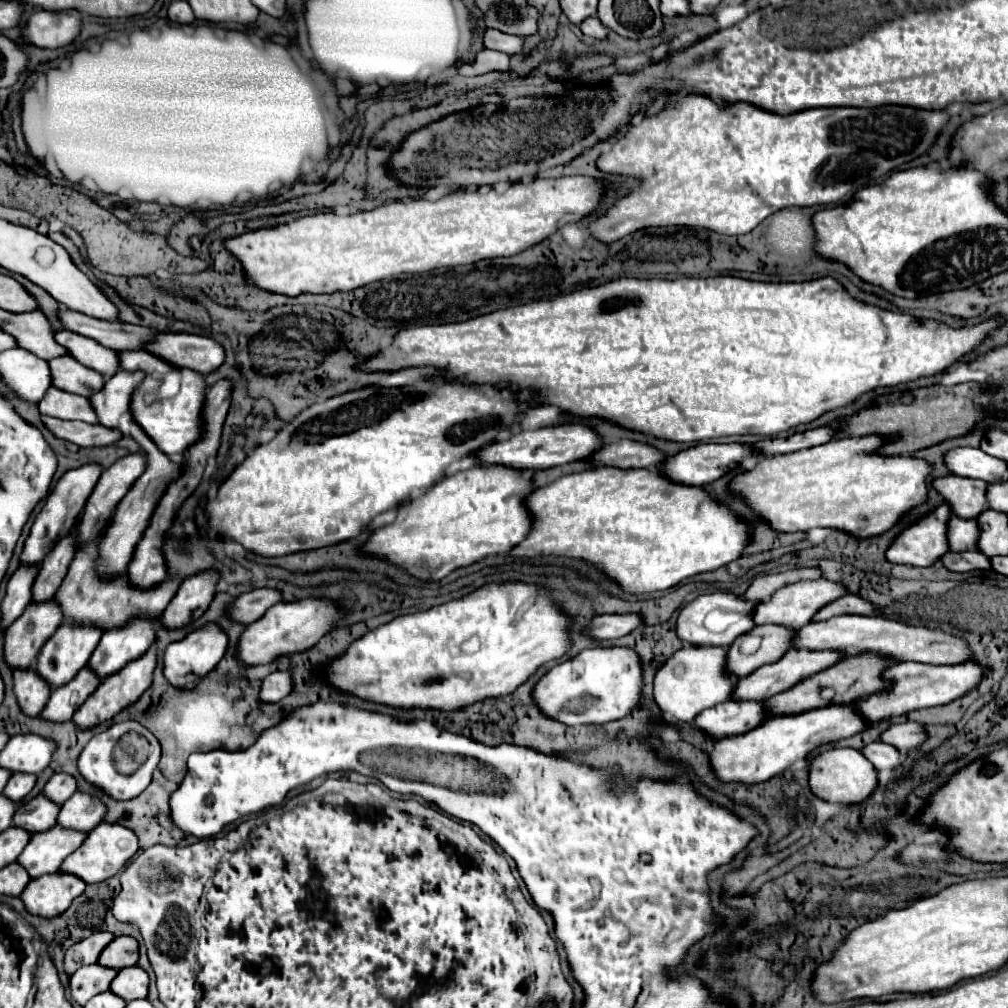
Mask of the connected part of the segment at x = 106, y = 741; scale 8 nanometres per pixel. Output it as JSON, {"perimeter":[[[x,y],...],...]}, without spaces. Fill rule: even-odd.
{"perimeter":[[[125,721],[125,723],[117,723],[117,725],[111,725],[109,729],[105,729],[101,735],[95,735],[87,745],[85,749],[81,751],[81,757],[77,759],[77,769],[81,773],[81,777],[91,783],[93,787],[101,789],[103,793],[107,793],[111,799],[117,799],[117,801],[127,801],[127,799],[133,799],[137,795],[141,795],[145,791],[145,787],[151,783],[151,775],[159,763],[159,757],[161,757],[161,745],[159,741],[155,739],[155,735],[151,735],[145,727],[141,727],[137,721]],[[129,729],[137,729],[137,733],[145,733],[145,737],[149,737],[149,743],[151,747],[155,749],[151,753],[151,759],[145,761],[145,765],[141,765],[141,769],[137,769],[133,775],[121,775],[115,771],[113,767],[113,761],[111,761],[111,751],[113,751],[113,745],[117,741],[117,737],[121,737],[121,733],[127,733]]]}

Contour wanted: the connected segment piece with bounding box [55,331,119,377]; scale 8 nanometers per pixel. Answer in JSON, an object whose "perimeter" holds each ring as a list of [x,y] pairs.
{"perimeter":[[[55,331],[55,341],[61,347],[69,349],[69,355],[75,361],[79,361],[81,365],[85,365],[89,369],[99,371],[105,377],[113,377],[119,369],[117,351],[99,345],[97,341],[93,341],[89,337],[81,337],[71,331]]]}

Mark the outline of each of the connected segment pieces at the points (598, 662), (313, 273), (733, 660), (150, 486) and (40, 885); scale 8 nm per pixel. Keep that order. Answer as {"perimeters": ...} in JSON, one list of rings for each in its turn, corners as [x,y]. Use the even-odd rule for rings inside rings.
{"perimeters":[[[[593,647],[549,669],[533,687],[533,701],[541,713],[563,725],[587,725],[625,717],[639,703],[639,693],[641,665],[637,653],[627,647]]],[[[561,177],[561,179],[535,179],[531,183],[513,183],[513,185],[507,187],[505,193],[501,193],[495,187],[479,187],[479,189],[469,187],[465,191],[461,191],[461,193],[449,193],[449,195],[441,197],[435,203],[425,201],[425,199],[405,199],[405,201],[395,201],[395,203],[389,203],[389,205],[375,207],[373,211],[363,211],[363,213],[345,215],[345,217],[339,217],[339,215],[333,215],[333,213],[317,213],[317,215],[309,215],[309,217],[299,217],[299,219],[295,219],[291,223],[285,223],[285,225],[263,227],[263,229],[249,231],[249,233],[243,233],[243,235],[237,235],[237,237],[227,237],[223,241],[223,245],[225,245],[225,249],[229,253],[235,253],[235,257],[239,257],[241,265],[245,267],[245,281],[249,281],[249,285],[257,285],[259,289],[265,289],[265,291],[271,291],[271,293],[279,293],[279,295],[287,295],[287,297],[297,297],[301,293],[353,291],[353,289],[369,285],[373,281],[381,281],[383,277],[395,277],[395,275],[401,275],[401,273],[411,273],[411,275],[415,275],[415,273],[429,273],[429,271],[441,269],[441,267],[471,265],[471,263],[477,263],[481,259],[511,257],[511,255],[521,253],[527,247],[533,247],[535,243],[543,241],[545,237],[549,237],[551,233],[555,233],[563,225],[575,223],[575,221],[583,219],[585,215],[589,215],[597,207],[601,195],[603,195],[603,185],[597,179],[591,179],[591,177]]],[[[777,625],[753,627],[751,633],[743,633],[729,645],[727,663],[733,677],[745,677],[765,663],[775,663],[789,651],[793,629]]],[[[129,409],[119,417],[119,429],[125,431],[125,433],[129,433],[139,443],[139,447],[145,451],[145,455],[147,455],[147,467],[145,467],[145,473],[133,483],[133,489],[129,489],[129,493],[123,497],[121,505],[117,505],[115,515],[113,515],[107,531],[103,533],[103,537],[99,541],[99,557],[95,561],[95,573],[101,579],[111,579],[115,575],[125,573],[125,569],[127,569],[127,565],[129,565],[129,561],[133,557],[135,545],[139,543],[139,539],[143,537],[143,533],[145,533],[145,529],[149,525],[149,519],[153,515],[153,509],[157,507],[157,501],[165,493],[167,485],[177,477],[177,473],[181,473],[181,463],[169,461],[169,457],[157,449],[157,445],[131,419]]],[[[53,873],[29,881],[25,891],[21,893],[21,901],[31,915],[51,919],[67,911],[71,901],[83,891],[85,883],[81,879],[65,873]]]]}

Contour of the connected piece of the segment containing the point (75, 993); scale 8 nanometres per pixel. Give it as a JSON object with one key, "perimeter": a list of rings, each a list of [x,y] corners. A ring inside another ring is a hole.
{"perimeter":[[[99,963],[81,967],[69,979],[71,999],[75,1003],[79,1003],[79,1005],[85,1005],[91,997],[109,991],[109,985],[111,985],[111,981],[113,981],[115,975],[117,975],[115,969],[101,967]]]}

